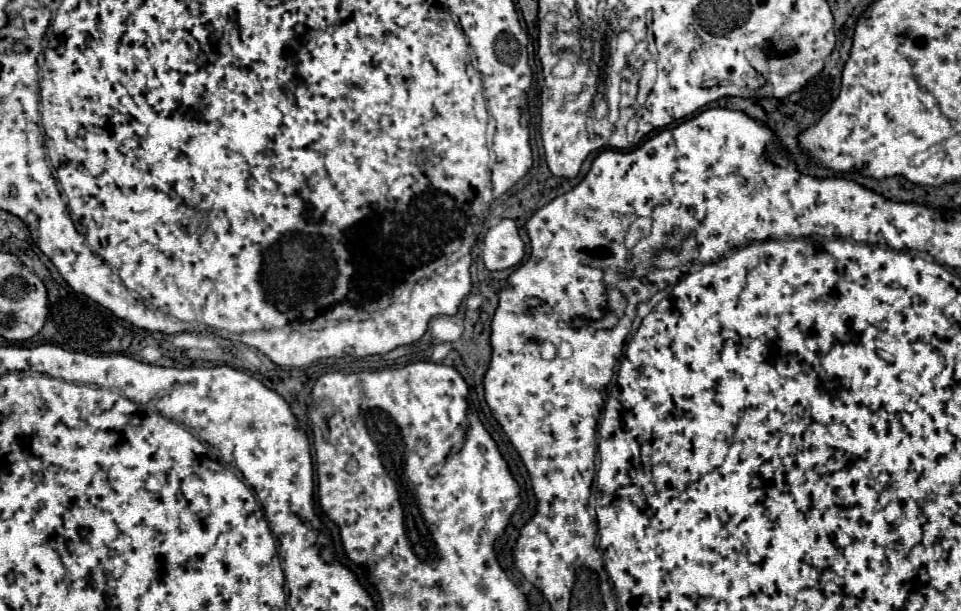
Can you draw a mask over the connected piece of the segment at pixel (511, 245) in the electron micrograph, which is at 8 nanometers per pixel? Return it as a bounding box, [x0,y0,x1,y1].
[484,219,524,271]

